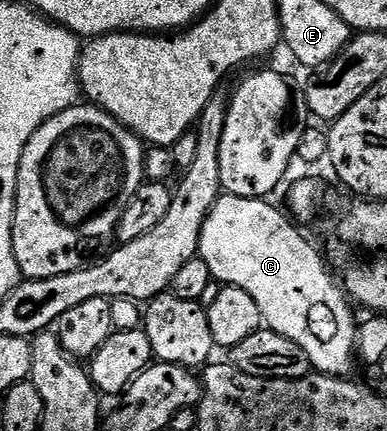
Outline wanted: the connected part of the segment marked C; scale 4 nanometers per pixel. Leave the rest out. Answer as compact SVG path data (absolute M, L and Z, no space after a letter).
M227 193L221 194L213 208L210 209L204 228L201 231L199 258L204 259L206 265L210 265L210 273L217 284L246 289L246 293L250 293L250 297L254 297L254 305L258 305L260 318L266 324L267 330L276 331L282 337L290 337L290 341L294 341L294 345L298 345L298 349L302 349L306 353L306 357L312 362L313 368L319 374L341 377L351 376L353 374L351 372L352 359L354 363L354 356L356 355L356 328L358 326L358 319L352 316L353 304L342 290L341 284L337 280L336 283L332 280L332 275L328 272L323 257L316 252L315 245L300 232L303 230L283 210L280 212L278 208L271 207L270 204L271 202L268 199L247 199L246 197L238 197Z

